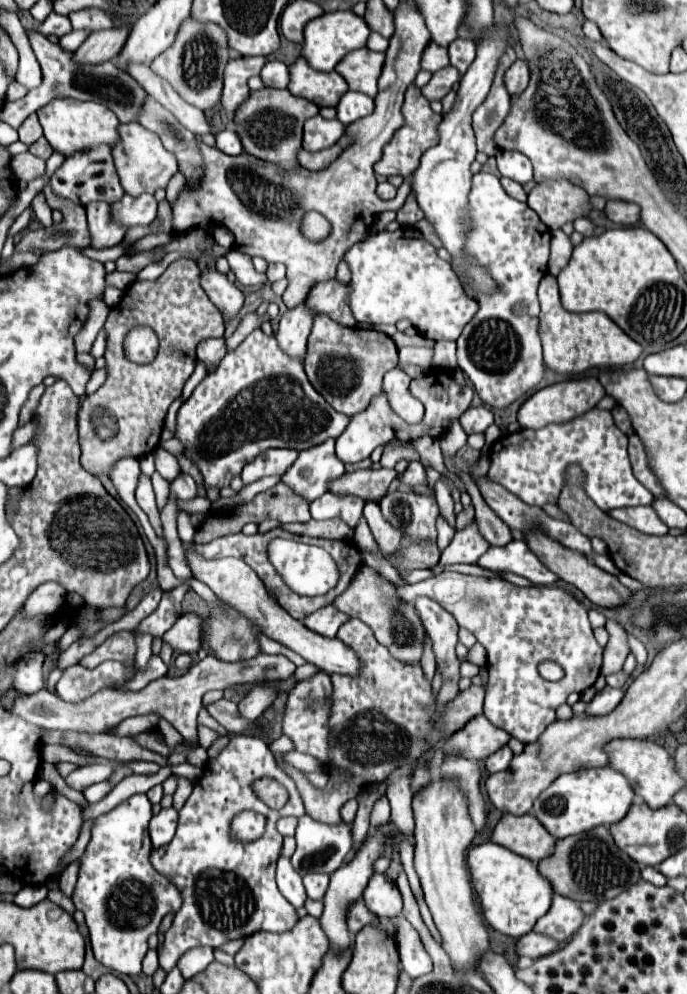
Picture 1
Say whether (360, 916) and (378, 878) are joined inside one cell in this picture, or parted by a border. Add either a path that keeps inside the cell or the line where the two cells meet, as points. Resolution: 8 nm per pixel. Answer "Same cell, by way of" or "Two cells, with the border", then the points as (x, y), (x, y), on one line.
Two cells, with the border (362, 900), (364, 901), (365, 907), (367, 907), (367, 909), (369, 909), (371, 913), (374, 913), (380, 920)

